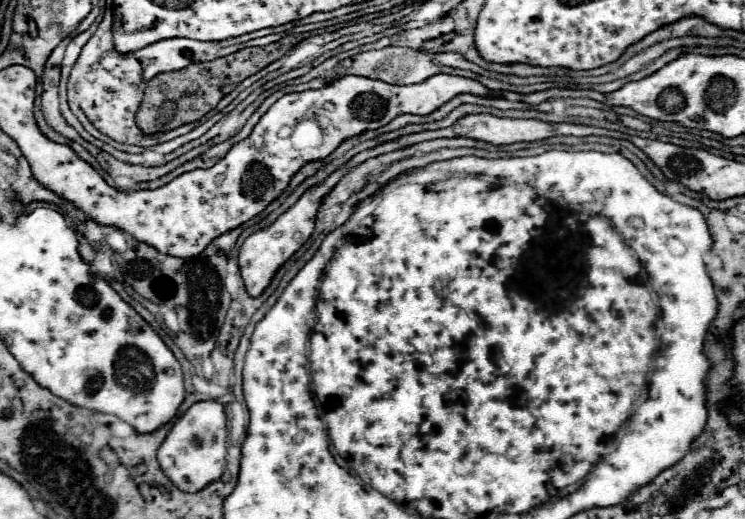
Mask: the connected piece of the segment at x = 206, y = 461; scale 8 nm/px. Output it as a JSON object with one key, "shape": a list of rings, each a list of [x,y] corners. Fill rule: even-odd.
{"shape":[[[218,401],[194,403],[168,431],[158,449],[158,463],[166,477],[182,491],[194,493],[220,479],[226,467],[226,413]]]}

